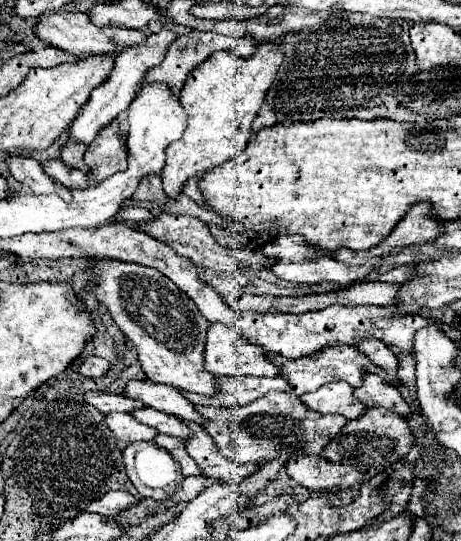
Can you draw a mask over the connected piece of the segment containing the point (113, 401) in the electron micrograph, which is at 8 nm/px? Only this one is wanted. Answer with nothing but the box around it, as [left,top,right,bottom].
[83,392,143,414]

